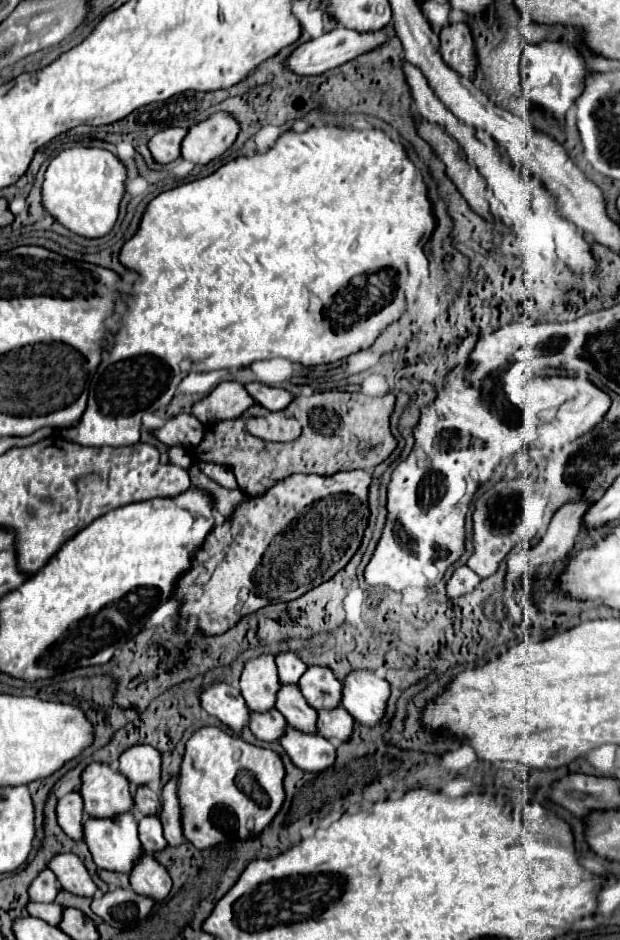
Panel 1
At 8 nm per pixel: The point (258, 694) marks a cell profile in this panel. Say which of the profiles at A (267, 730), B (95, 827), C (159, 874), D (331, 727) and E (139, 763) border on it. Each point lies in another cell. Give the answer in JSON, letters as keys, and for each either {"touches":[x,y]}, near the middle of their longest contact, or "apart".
{"A":{"touches":[262,711]},"B":"apart","C":"apart","D":"apart","E":"apart"}

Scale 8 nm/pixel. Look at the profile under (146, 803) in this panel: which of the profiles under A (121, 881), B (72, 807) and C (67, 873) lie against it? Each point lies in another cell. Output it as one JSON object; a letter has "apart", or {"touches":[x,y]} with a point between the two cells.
{"A":"apart","B":"apart","C":"apart"}

